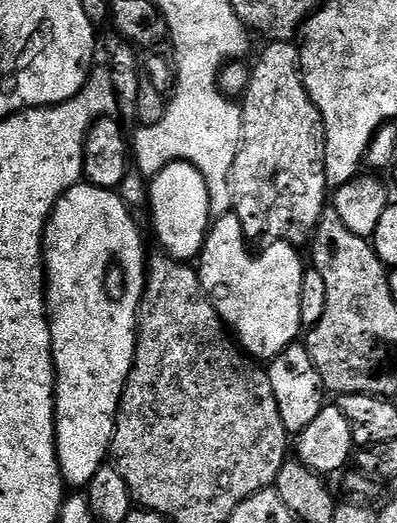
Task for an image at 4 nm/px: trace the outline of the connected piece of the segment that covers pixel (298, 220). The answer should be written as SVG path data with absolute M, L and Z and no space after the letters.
M275 40L258 56L250 68L250 85L240 100L242 110L242 145L232 166L232 190L239 205L259 200L266 211L266 224L282 228L287 241L302 246L311 239L322 213L327 211L326 127L320 110L312 102L302 81L302 54L297 43Z

